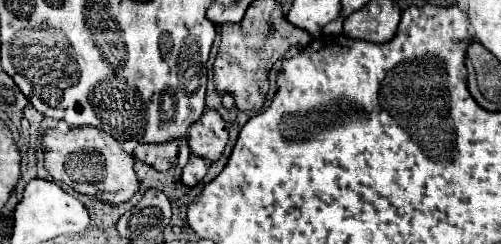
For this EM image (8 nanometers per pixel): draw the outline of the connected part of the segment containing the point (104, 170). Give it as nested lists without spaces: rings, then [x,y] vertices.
[[[81,126],[71,128],[69,132],[47,130],[47,134],[43,136],[43,154],[45,168],[53,176],[53,180],[69,186],[77,194],[121,204],[139,190],[139,180],[133,172],[133,156],[123,152],[121,142],[99,128]]]

